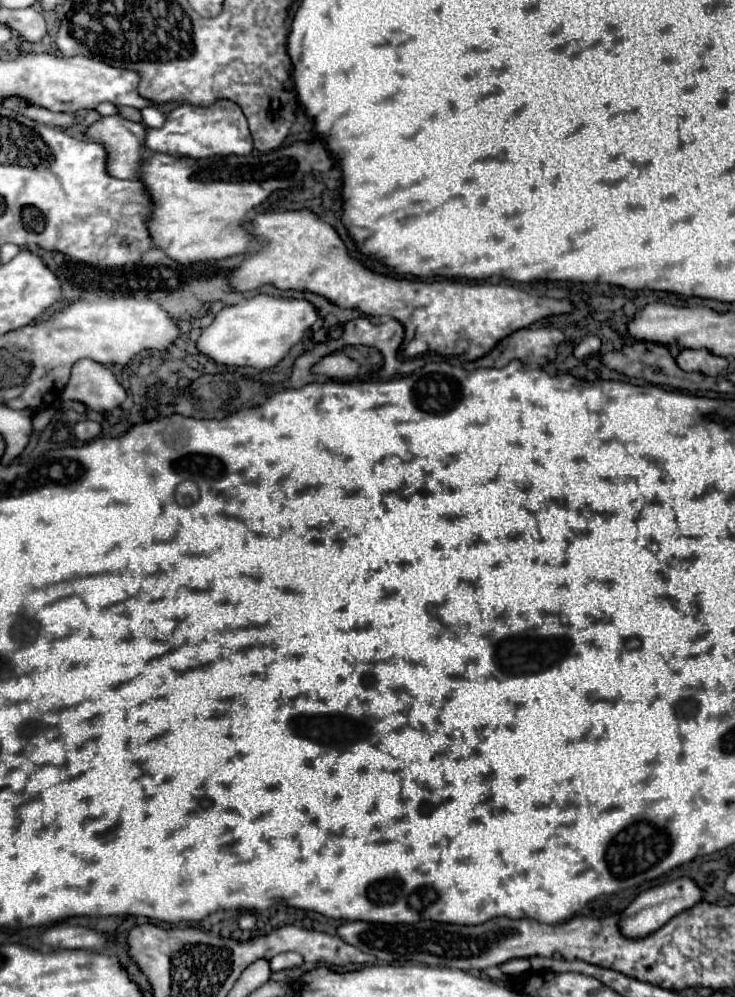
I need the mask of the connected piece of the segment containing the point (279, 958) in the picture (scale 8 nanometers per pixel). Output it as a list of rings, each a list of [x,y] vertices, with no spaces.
[[[280,953],[270,961],[270,969],[276,973],[276,971],[282,971],[282,969],[300,967],[302,963],[304,963],[304,959],[302,959],[300,953]]]

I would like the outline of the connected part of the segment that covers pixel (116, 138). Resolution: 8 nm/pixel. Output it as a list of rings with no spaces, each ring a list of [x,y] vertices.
[[[110,115],[92,123],[82,135],[108,151],[108,175],[116,179],[134,179],[138,175],[146,135],[142,123]]]

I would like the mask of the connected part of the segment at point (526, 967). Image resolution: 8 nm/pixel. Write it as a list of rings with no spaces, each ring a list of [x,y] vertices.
[[[512,959],[508,963],[502,963],[500,965],[500,971],[504,975],[522,975],[522,973],[528,973],[530,971],[530,961],[528,959]]]

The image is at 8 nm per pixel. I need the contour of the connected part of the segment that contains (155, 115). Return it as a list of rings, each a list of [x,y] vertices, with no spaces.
[[[153,105],[140,110],[144,123],[152,128],[162,127],[166,121],[165,115]]]

